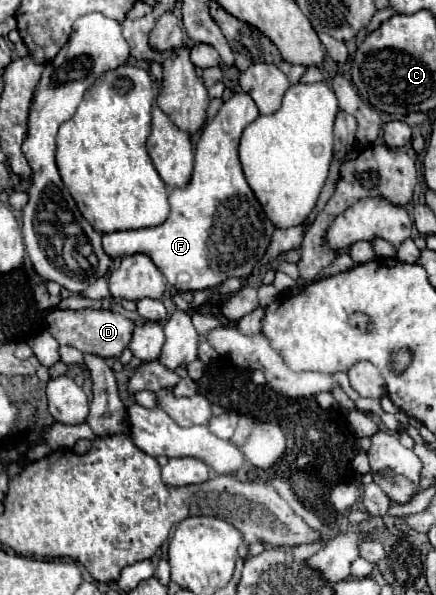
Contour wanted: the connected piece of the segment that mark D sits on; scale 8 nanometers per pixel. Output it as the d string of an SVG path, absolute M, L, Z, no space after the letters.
M52 310L46 316L48 332L58 340L58 344L68 344L78 348L84 354L98 354L102 358L120 356L124 348L128 348L134 328L140 326L138 320L132 320L130 316L124 316L122 312L114 310Z

